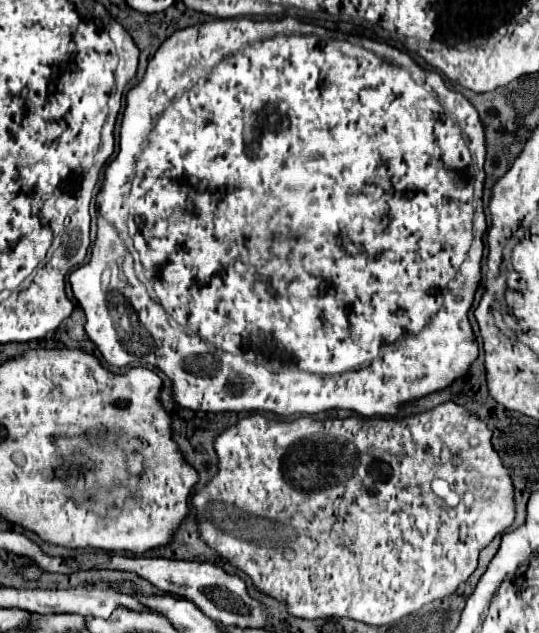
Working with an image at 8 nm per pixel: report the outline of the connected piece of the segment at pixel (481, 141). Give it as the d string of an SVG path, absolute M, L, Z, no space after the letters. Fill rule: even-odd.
M247 17L215 19L209 23L175 31L157 49L157 53L149 61L145 77L127 93L127 107L123 111L123 121L119 129L119 153L105 169L105 181L97 195L97 239L91 247L91 259L83 267L75 269L69 277L73 295L83 307L87 317L85 331L89 339L101 351L103 359L109 365L119 369L127 367L131 361L159 369L171 379L171 391L173 391L175 403L193 411L239 413L239 411L257 409L257 411L271 411L277 415L295 415L295 413L313 415L327 409L351 409L365 417L395 415L401 403L439 391L451 385L457 377L463 377L479 353L477 339L467 319L467 311L473 303L473 295L481 277L481 267L479 267L481 255L483 255L481 237L487 227L485 213L481 207L481 181L477 183L477 195L475 195L475 219L473 219L473 203L471 203L473 178L477 174L474 153L479 169L481 169L481 163L485 161L485 133L483 133L483 125L481 125L477 109L461 93L449 89L437 71L423 68L409 57L409 53L399 51L397 47L391 47L387 43L371 43L371 51L367 51L363 47L351 45L341 39L323 39L317 35L309 35L311 31L313 31L311 25L303 25L293 17L285 17L279 21L269 21L269 19L255 21ZM409 71L421 83L427 83L431 91L419 85L409 75ZM123 237L133 237L135 249L145 267L145 275L151 281L155 293L159 295L158 298L151 299L145 285L137 279L133 257L127 251ZM221 357L225 359L227 367L223 373L215 373L215 365L221 361Z

